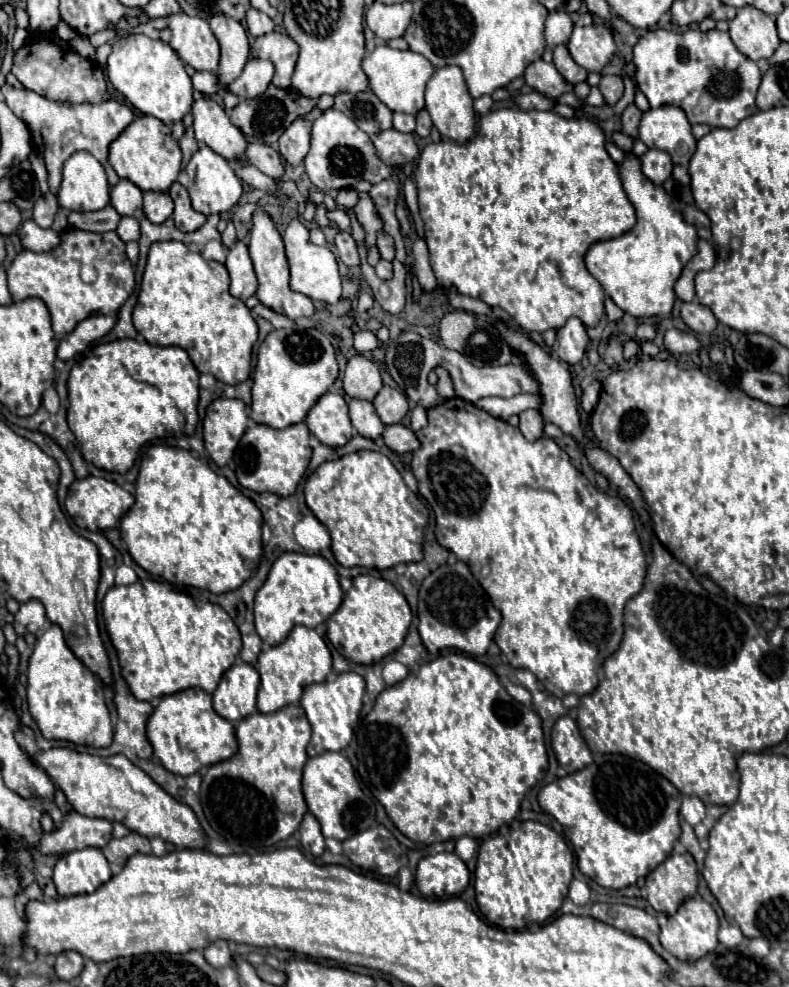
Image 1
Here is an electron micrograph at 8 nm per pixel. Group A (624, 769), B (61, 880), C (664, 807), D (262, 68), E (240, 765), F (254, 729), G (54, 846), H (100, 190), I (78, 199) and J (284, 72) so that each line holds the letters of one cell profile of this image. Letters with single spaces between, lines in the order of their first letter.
A C
B
D
E F
G
H I
J

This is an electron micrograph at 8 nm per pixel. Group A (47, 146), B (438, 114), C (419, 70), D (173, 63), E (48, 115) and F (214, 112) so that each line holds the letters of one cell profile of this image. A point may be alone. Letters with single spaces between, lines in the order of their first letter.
A E
B
C
D
F

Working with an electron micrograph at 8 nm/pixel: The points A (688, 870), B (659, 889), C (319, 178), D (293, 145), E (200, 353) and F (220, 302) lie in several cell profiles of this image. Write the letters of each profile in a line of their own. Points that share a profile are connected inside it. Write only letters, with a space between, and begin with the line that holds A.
A B
C
D
E F

